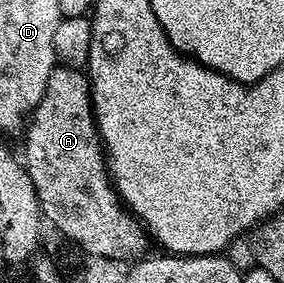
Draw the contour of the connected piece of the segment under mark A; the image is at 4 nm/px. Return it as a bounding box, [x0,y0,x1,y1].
[21,64,149,259]

